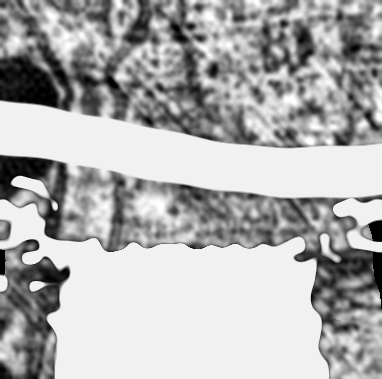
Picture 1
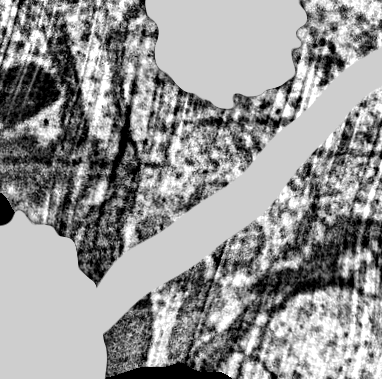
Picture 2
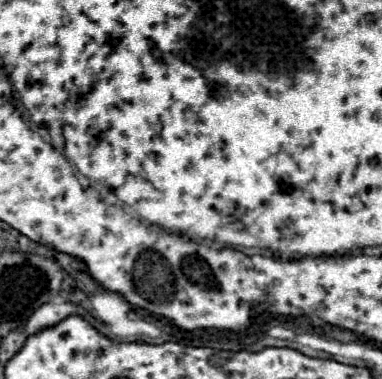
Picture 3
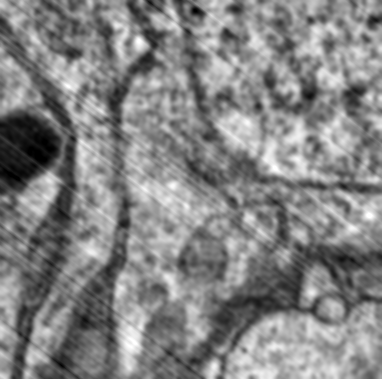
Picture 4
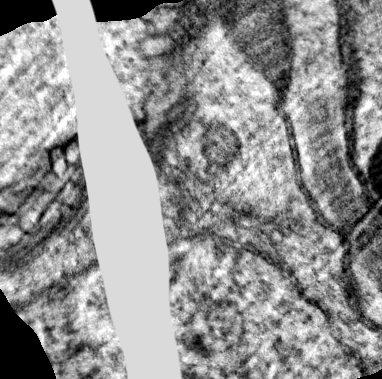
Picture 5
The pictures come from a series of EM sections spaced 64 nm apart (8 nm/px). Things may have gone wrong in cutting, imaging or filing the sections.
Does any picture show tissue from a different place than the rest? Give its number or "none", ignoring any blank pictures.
3

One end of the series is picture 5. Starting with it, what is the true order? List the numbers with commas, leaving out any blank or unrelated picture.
5, 1, 4, 2

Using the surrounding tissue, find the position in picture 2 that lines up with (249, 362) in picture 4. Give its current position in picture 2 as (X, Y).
(288, 336)

